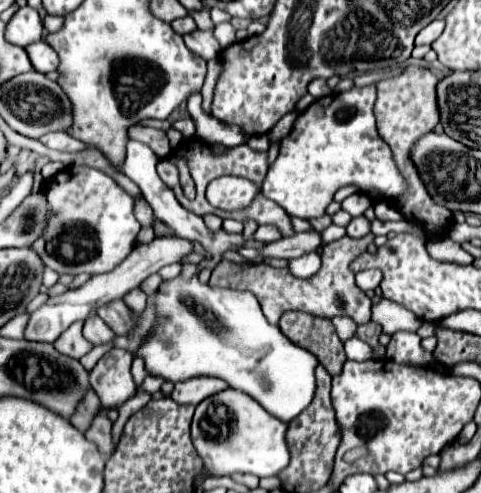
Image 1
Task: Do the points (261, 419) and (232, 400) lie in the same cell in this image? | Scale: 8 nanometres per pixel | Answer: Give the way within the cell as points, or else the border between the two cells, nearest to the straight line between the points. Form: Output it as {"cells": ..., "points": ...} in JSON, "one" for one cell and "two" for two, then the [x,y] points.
{"cells":"one","points":[[247,405]]}

